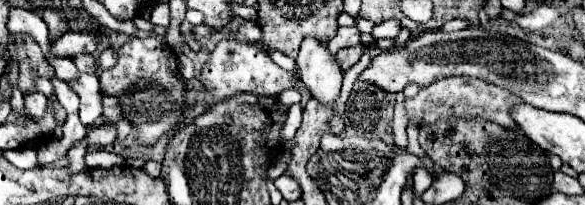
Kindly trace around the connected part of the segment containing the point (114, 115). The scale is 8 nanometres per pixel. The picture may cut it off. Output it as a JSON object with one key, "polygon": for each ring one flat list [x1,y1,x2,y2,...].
{"polygon":[[103,97,103,115,109,119,109,121,113,121,113,123,117,123,117,121,121,121,123,119,123,109,121,109,121,101,117,99,117,97]]}

